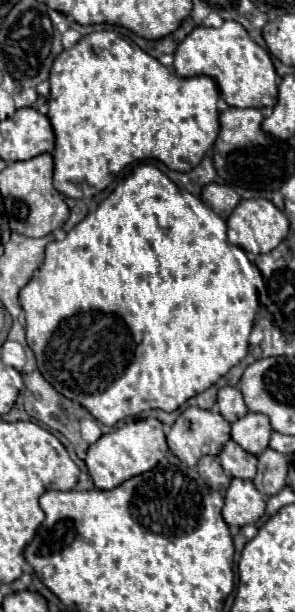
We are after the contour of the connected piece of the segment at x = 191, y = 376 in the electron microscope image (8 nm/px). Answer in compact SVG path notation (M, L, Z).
M150 163L138 165L124 181L116 185L112 195L104 199L96 211L86 215L62 241L48 243L44 265L40 267L38 275L32 277L30 283L20 291L20 305L26 313L26 341L36 355L40 373L58 393L86 407L102 425L116 425L118 421L148 409L176 411L190 397L212 387L246 357L248 337L261 304L269 309L273 304L266 282L247 254L227 241L227 222L208 209L198 197L176 187L160 169Z

